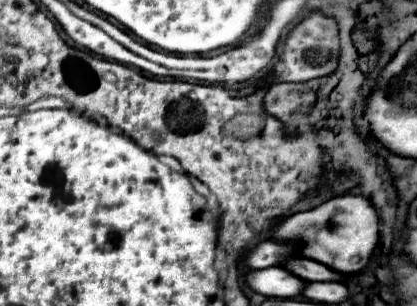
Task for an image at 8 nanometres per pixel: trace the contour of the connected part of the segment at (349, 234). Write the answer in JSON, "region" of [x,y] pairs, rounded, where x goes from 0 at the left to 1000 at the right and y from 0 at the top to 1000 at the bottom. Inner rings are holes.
{"region":[[[813,637],[765,676],[707,696],[674,722],[655,755],[659,781],[717,781],[727,801],[712,814],[727,840],[765,853],[823,899],[861,892],[880,873],[909,794],[909,703],[894,663],[871,637]]]}

